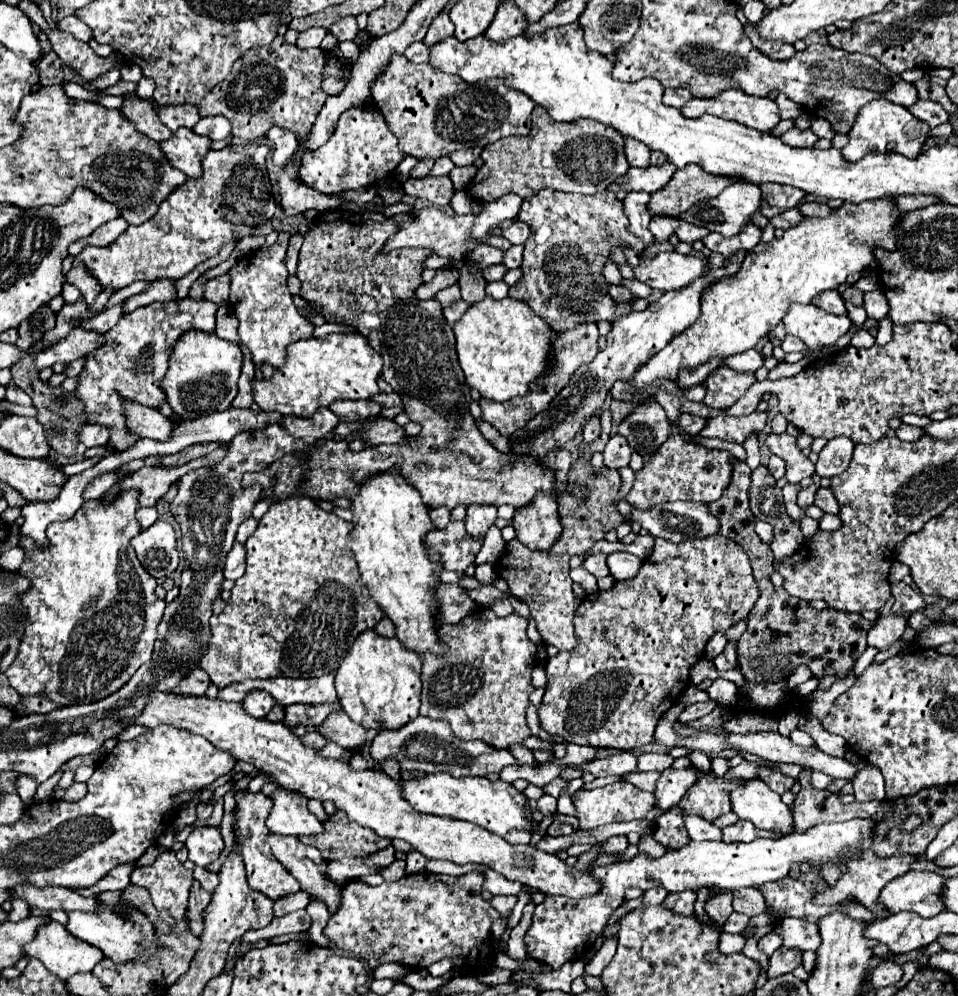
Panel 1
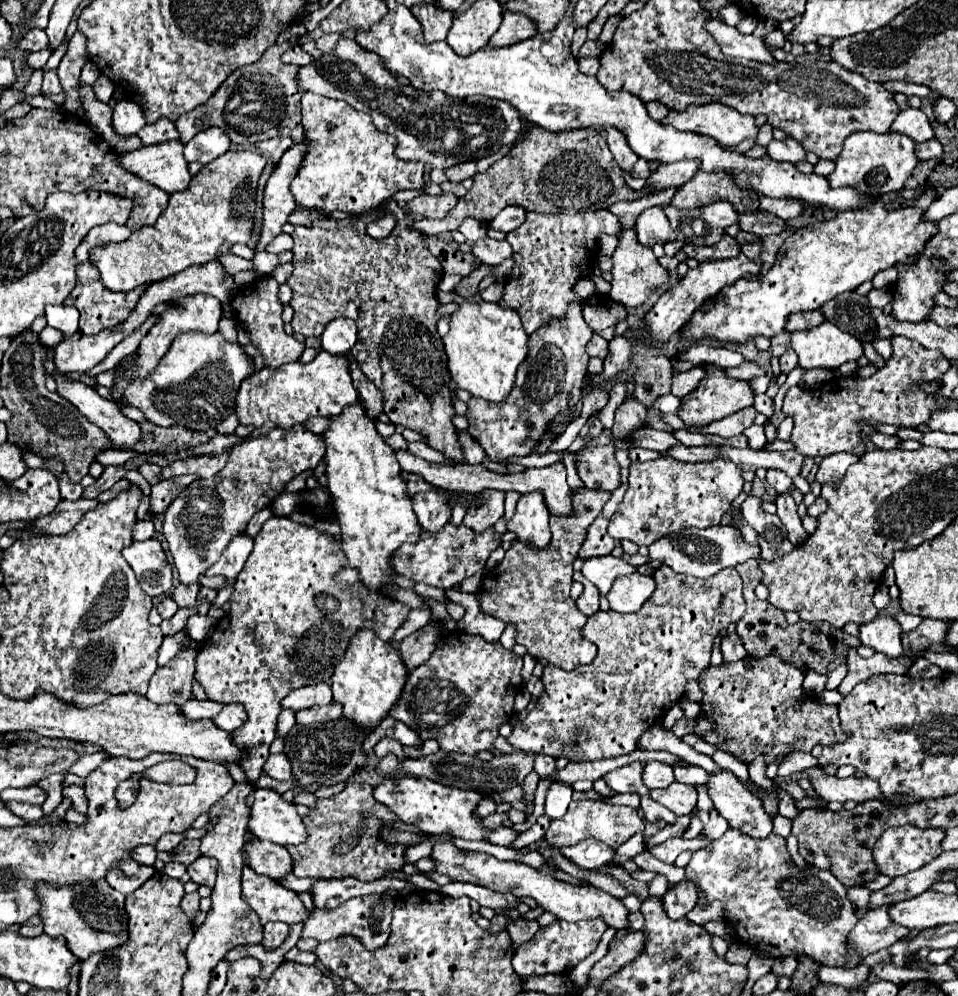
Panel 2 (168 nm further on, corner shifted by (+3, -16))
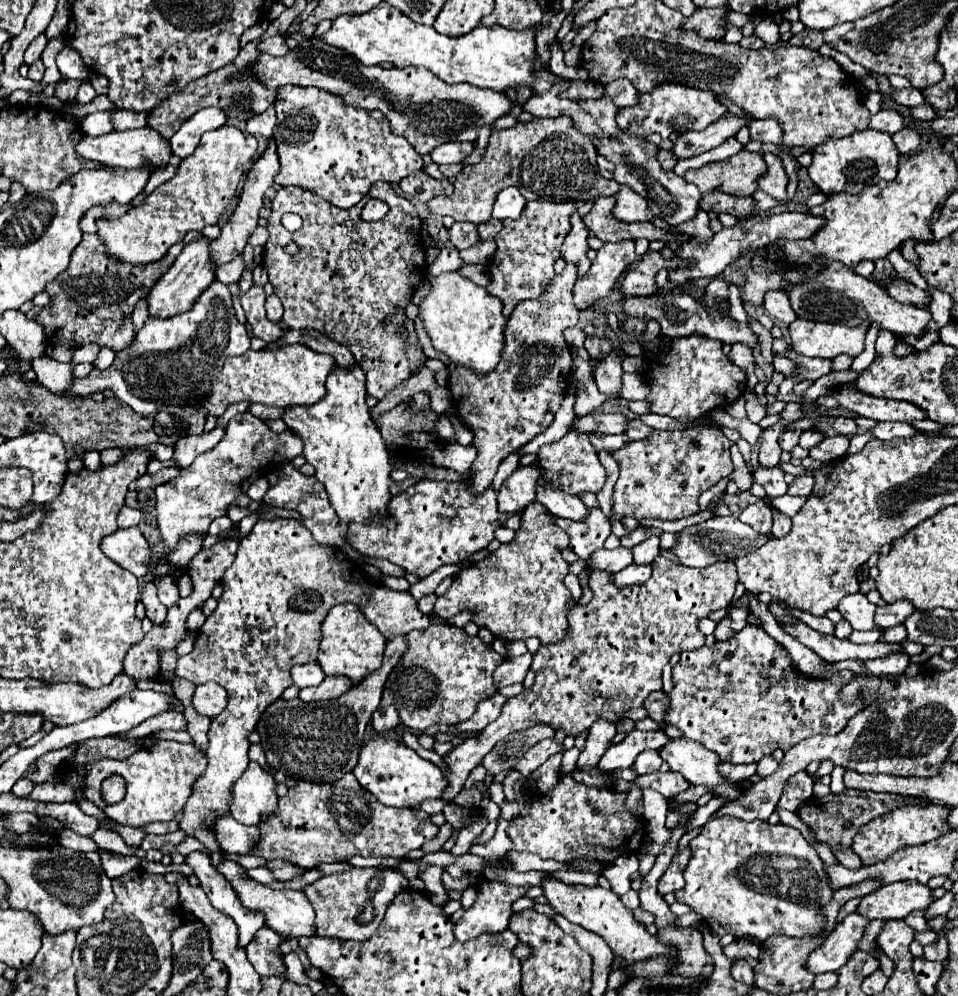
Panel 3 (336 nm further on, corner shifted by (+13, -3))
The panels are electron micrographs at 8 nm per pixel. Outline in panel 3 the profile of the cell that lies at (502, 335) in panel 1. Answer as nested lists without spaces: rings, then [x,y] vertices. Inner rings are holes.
[[[441,273],[437,277],[427,275],[427,281],[431,283],[431,291],[419,301],[419,317],[433,347],[447,353],[452,363],[466,366],[475,373],[493,371],[499,363],[503,349],[503,327],[507,323],[501,313],[501,301],[459,273]]]

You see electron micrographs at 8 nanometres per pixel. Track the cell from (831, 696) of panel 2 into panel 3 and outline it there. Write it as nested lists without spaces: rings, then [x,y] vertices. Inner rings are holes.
[[[899,653],[899,655],[889,655],[887,659],[873,659],[871,663],[865,663],[865,667],[873,673],[873,675],[903,675],[903,671],[909,665],[909,655],[907,653]]]

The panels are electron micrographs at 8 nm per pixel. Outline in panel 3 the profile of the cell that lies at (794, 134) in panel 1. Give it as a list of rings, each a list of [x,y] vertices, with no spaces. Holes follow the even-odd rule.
[[[769,117],[769,119],[753,119],[747,127],[749,127],[751,139],[761,141],[761,143],[781,145],[781,127],[779,127],[777,119],[773,119],[773,117]]]

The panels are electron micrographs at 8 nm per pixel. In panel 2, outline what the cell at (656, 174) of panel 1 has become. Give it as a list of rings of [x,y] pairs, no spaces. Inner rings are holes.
[[[693,160],[677,162],[677,164],[663,164],[647,178],[647,190],[659,192],[667,188],[679,188],[687,180],[691,180],[697,172],[697,164]]]

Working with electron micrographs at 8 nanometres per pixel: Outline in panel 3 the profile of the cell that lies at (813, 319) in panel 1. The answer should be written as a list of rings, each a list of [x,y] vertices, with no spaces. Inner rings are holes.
[[[795,319],[789,325],[793,351],[821,359],[833,359],[837,355],[857,357],[863,351],[867,329],[869,321],[863,321],[859,327],[843,327],[835,323]]]

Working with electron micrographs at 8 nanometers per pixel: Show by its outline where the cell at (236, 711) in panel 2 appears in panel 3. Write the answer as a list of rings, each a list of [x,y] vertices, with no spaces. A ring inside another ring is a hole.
[[[203,683],[195,687],[191,703],[199,715],[213,719],[227,705],[227,691],[217,683]]]

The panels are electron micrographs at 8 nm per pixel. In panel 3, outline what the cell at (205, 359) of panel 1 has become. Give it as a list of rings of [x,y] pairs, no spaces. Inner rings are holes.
[[[213,281],[203,291],[203,295],[199,295],[199,299],[189,311],[173,315],[171,319],[149,317],[143,323],[143,327],[137,331],[133,345],[127,351],[117,353],[109,369],[105,371],[91,369],[91,373],[85,379],[73,377],[73,385],[69,393],[75,397],[77,395],[89,397],[95,391],[113,389],[115,397],[127,403],[139,415],[153,415],[161,405],[191,405],[191,407],[201,409],[201,401],[207,397],[207,391],[211,389],[211,381],[215,381],[215,375],[219,375],[225,359],[231,355],[243,355],[247,349],[249,349],[249,335],[235,317],[235,311],[231,305],[231,293],[227,285]]]

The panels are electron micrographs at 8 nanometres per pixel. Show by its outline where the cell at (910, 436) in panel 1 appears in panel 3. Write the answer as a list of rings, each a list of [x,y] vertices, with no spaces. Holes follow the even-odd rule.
[[[837,417],[835,423],[833,423],[833,429],[837,433],[845,433],[845,435],[851,437],[853,433],[857,433],[857,423],[853,419],[847,419],[847,417]]]

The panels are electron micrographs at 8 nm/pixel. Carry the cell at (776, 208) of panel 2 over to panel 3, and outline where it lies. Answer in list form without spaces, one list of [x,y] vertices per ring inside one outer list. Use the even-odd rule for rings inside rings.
[[[763,153],[763,159],[767,163],[767,175],[759,179],[759,189],[769,193],[771,197],[783,201],[785,199],[785,187],[787,187],[787,175],[783,169],[783,161],[775,153]]]

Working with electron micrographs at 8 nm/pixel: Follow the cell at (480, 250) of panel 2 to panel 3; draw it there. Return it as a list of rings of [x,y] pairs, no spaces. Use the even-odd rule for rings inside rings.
[[[453,223],[453,227],[449,229],[449,241],[459,251],[467,249],[479,241],[477,227],[473,223]]]

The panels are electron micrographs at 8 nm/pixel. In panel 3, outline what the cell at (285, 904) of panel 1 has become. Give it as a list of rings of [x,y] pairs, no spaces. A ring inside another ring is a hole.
[[[263,927],[263,931],[259,931],[259,935],[255,935],[255,939],[245,947],[251,965],[261,977],[285,975],[285,963],[279,945],[279,935],[275,935],[275,931],[271,931],[269,927]]]

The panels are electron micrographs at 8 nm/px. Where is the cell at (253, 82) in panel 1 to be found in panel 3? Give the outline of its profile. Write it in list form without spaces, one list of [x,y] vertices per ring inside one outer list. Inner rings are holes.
[[[251,41],[247,43],[239,57],[229,63],[227,67],[219,69],[219,71],[211,71],[211,75],[205,75],[203,79],[195,79],[191,83],[187,83],[181,91],[171,93],[167,99],[163,99],[155,109],[151,109],[147,113],[147,127],[155,129],[159,135],[163,135],[163,139],[171,139],[177,129],[181,127],[183,121],[187,121],[189,117],[193,117],[199,109],[203,107],[219,107],[223,111],[227,111],[227,117],[231,123],[235,121],[247,121],[251,115],[259,115],[259,111],[265,111],[269,105],[275,103],[275,95],[277,89],[265,89],[261,83],[255,83],[255,79],[251,79],[251,75],[243,75],[243,79],[235,79],[235,83],[227,83],[227,77],[235,75],[235,71],[239,71],[239,67],[247,67],[251,61],[255,61],[261,53],[257,51],[257,43],[259,41]]]

